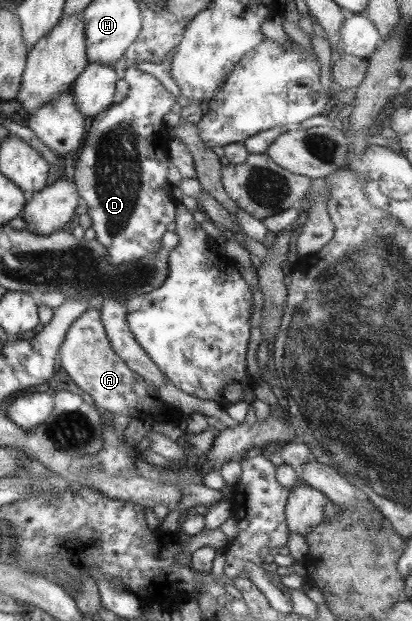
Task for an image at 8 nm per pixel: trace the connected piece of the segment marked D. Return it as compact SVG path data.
M132 64L127 65L122 79L128 84L126 98L88 124L73 176L91 219L94 240L107 252L111 266L137 262L157 252L167 224L174 221L177 205L169 195L173 186L166 178L170 129L161 119L176 98L154 76Z

